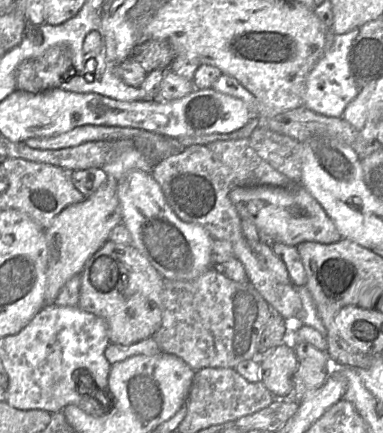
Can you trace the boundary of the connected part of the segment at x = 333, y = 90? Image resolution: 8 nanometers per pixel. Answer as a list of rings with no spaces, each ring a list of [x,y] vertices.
[[[360,27],[343,34],[335,34],[331,31],[331,28],[328,30],[327,49],[306,80],[304,90],[305,107],[325,116],[343,118],[347,105],[363,88],[357,84],[349,64],[349,53],[359,33]]]

